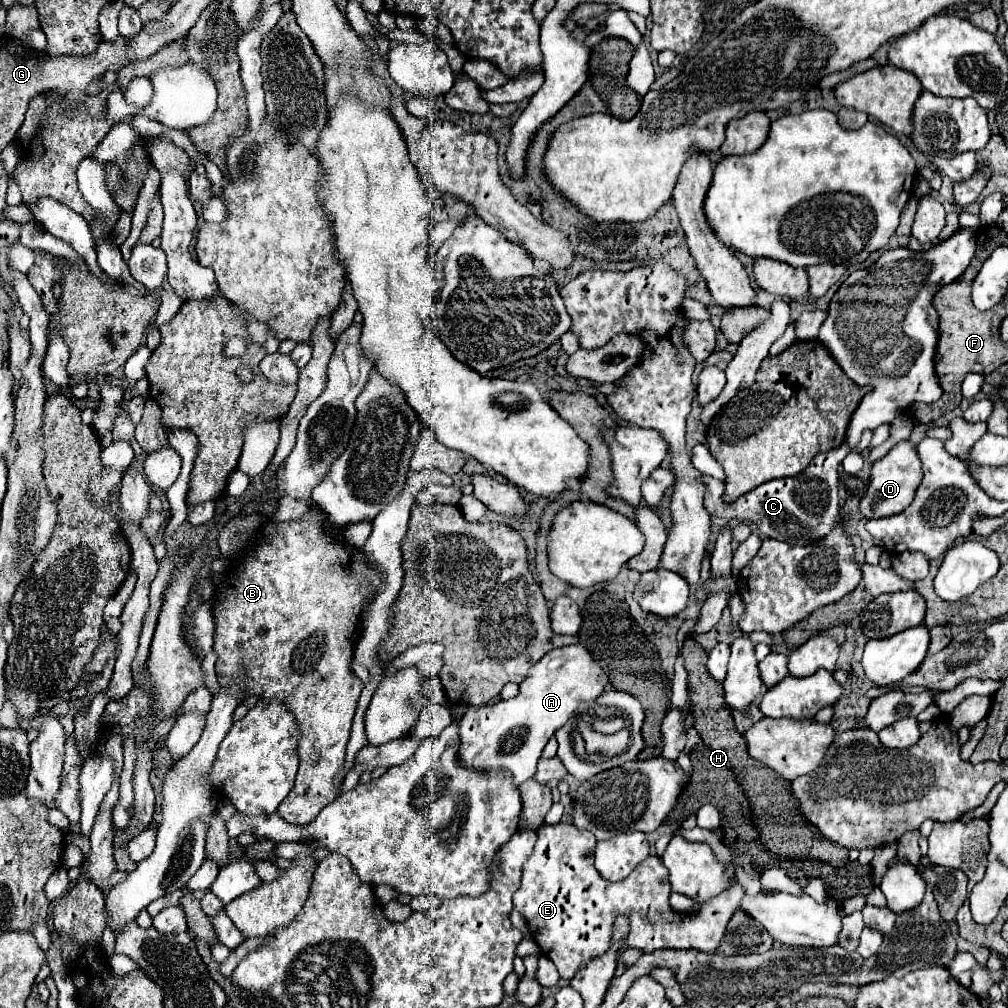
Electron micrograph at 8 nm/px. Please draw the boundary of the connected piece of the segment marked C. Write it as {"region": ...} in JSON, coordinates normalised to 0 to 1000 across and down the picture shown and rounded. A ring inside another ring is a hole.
{"region":[[[835,441],[831,445],[825,445],[821,449],[813,449],[798,469],[792,469],[790,473],[778,473],[760,477],[758,481],[738,489],[726,499],[720,499],[716,495],[718,479],[704,471],[696,471],[696,477],[700,481],[698,489],[698,503],[704,511],[716,513],[722,517],[734,517],[750,521],[752,527],[758,533],[782,537],[784,541],[800,541],[810,535],[815,535],[819,529],[825,527],[825,523],[831,517],[833,501],[831,501],[831,461],[837,457],[837,453],[843,449],[841,441]]]}

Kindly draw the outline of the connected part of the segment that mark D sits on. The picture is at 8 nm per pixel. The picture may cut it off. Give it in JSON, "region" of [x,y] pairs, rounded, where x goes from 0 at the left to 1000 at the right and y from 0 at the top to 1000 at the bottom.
{"region":[[[893,438],[889,439],[879,453],[875,453],[873,457],[867,459],[865,463],[865,471],[863,471],[863,481],[859,491],[853,497],[853,507],[859,515],[875,515],[875,513],[883,513],[889,509],[895,509],[903,499],[905,493],[915,477],[915,457],[911,453],[911,445],[909,441],[905,441],[903,438]]]}

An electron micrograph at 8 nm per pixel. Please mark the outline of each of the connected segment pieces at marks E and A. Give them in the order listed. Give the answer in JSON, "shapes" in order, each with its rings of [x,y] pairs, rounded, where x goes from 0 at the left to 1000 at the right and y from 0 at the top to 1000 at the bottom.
{"shapes":[[[[567,816],[536,820],[530,844],[518,862],[516,882],[510,888],[510,902],[522,910],[530,934],[554,959],[558,971],[567,971],[579,953],[603,941],[607,914],[619,902],[627,902],[627,922],[623,934],[619,934],[623,939],[633,939],[639,945],[651,941],[690,941],[708,947],[712,943],[720,916],[738,888],[734,876],[698,896],[692,908],[671,906],[663,898],[665,874],[655,850],[641,850],[619,874],[607,876],[591,864],[589,842],[591,830],[571,822]]],[[[579,640],[548,644],[532,658],[516,678],[512,691],[504,695],[466,701],[456,713],[456,755],[470,763],[502,761],[508,765],[512,779],[530,771],[532,757],[544,733],[560,719],[575,697],[595,691],[605,680],[603,670],[585,652]]]]}

